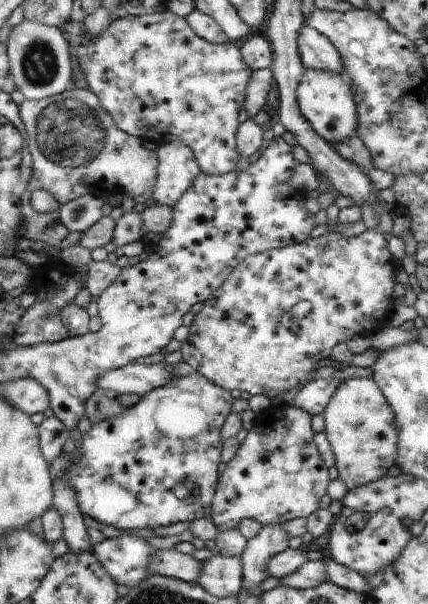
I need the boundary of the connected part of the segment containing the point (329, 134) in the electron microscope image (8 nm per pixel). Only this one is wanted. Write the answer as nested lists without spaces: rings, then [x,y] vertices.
[[[307,68],[301,77],[297,100],[304,117],[327,142],[341,142],[358,135],[359,110],[355,91],[343,75]]]

